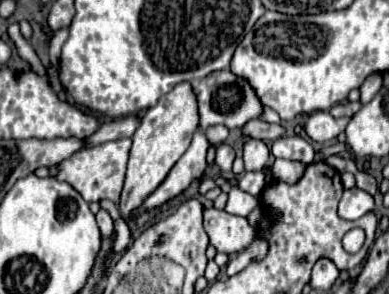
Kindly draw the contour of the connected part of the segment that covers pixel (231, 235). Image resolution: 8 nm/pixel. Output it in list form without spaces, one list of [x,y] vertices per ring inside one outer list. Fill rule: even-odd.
[[[204,208],[204,230],[210,244],[224,254],[238,254],[246,250],[256,236],[248,218],[232,216],[216,208]]]

